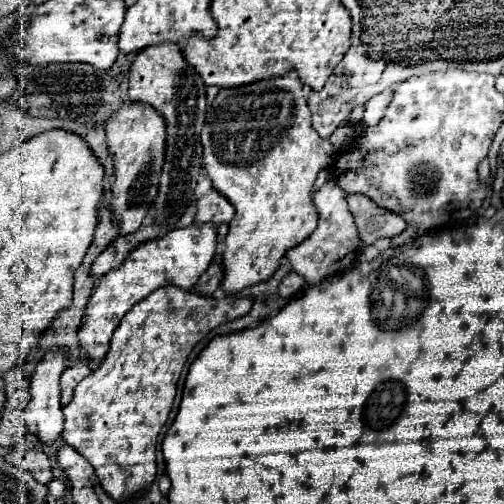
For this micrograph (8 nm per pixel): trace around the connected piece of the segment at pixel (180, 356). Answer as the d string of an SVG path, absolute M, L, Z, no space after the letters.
M166 285L156 289L144 301L136 303L126 313L120 327L114 331L112 345L106 359L92 371L92 375L80 381L72 401L62 407L64 419L62 439L70 447L74 447L94 467L102 489L116 503L130 501L134 495L148 491L148 487L156 477L154 451L156 451L158 433L172 409L176 385L190 351L206 337L206 333L222 325L226 319L234 321L246 315L248 311L250 307L242 307L242 303L220 305L212 297L202 297L194 291L184 291L174 285Z

